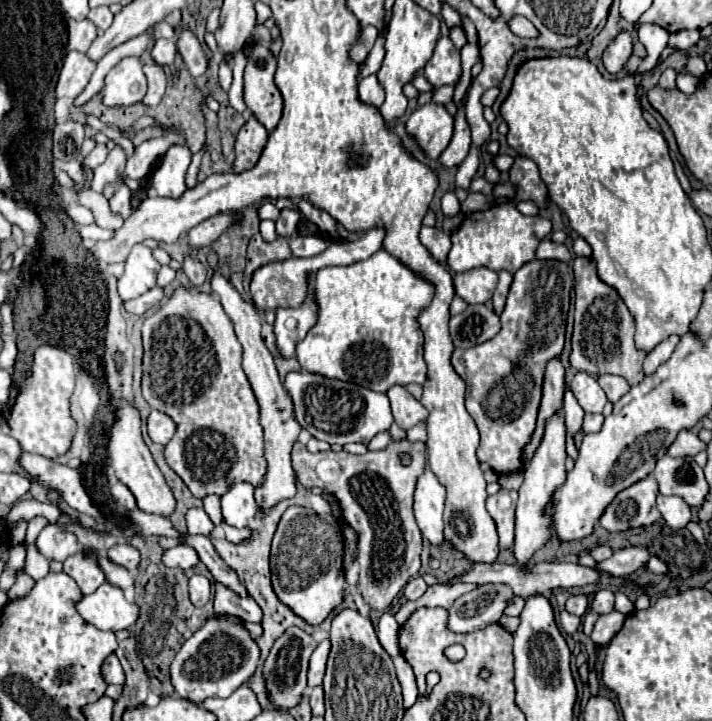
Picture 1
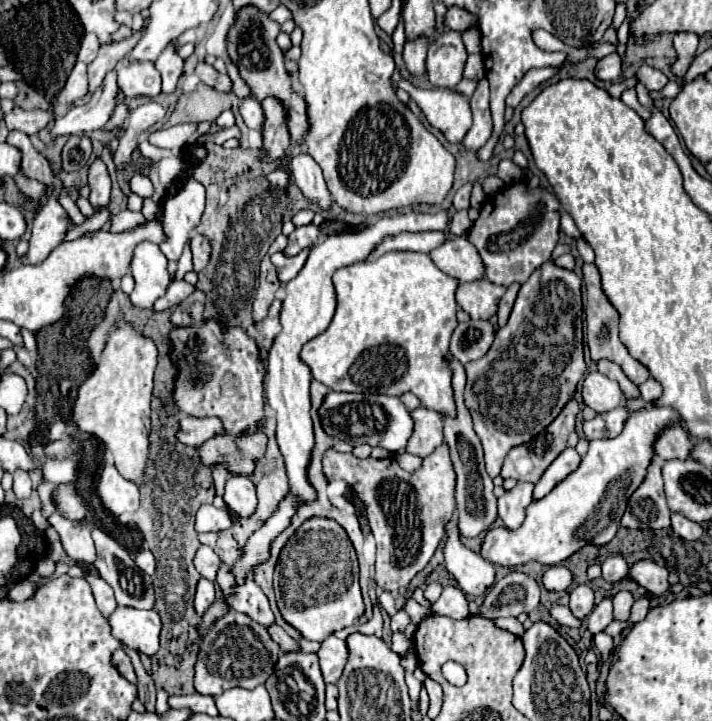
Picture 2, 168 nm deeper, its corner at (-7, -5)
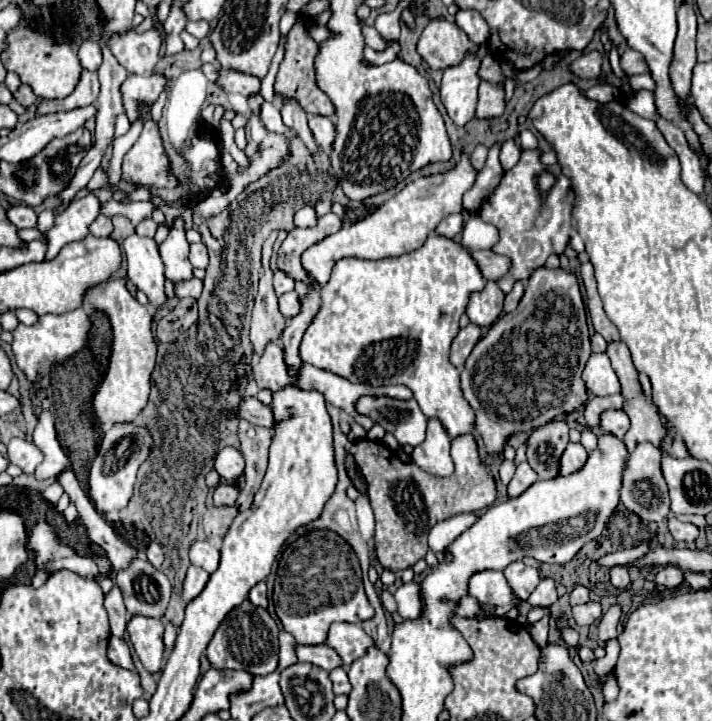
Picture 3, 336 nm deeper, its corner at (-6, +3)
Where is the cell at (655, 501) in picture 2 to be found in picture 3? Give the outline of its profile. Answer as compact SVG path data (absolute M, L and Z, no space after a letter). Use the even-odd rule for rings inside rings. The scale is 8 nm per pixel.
M637 444L627 460L627 468L623 472L623 488L621 488L621 502L627 510L635 512L641 520L659 522L669 514L669 494L667 484L661 474L661 450L653 444Z

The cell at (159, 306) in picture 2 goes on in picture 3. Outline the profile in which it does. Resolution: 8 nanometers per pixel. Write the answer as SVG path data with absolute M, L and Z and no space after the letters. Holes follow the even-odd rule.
M191 278L191 280L183 282L183 284L179 284L177 290L175 290L175 294L177 294L177 298L187 298L187 296L199 298L201 290L203 290L203 282L199 278Z

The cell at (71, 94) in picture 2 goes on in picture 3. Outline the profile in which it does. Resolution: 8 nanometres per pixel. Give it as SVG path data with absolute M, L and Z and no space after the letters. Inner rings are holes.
M23 22L7 32L7 48L3 50L1 60L7 72L15 72L21 82L31 86L35 96L43 100L69 96L75 90L83 70L77 58L77 50L71 44L55 40L51 34L43 32L43 28L31 28Z

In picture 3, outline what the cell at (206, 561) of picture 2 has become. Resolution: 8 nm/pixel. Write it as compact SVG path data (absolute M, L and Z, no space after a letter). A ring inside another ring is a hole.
M207 540L205 542L195 542L189 548L189 558L191 558L191 564L201 566L209 574L215 572L217 566L219 566L219 550Z

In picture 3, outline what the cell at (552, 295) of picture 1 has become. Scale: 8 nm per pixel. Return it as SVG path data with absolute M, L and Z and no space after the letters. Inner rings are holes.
M537 268L513 314L501 316L473 348L461 372L465 400L475 410L481 454L497 454L515 432L531 432L587 402L581 372L591 356L585 306L577 278L569 272Z

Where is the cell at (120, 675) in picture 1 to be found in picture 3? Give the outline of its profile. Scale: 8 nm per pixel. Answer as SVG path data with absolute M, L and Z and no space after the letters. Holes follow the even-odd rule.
M111 636L109 638L109 660L121 668L127 668L127 670L135 670L133 666L133 660L131 660L131 652L129 652L129 646L125 644L125 640L121 638L115 638Z

